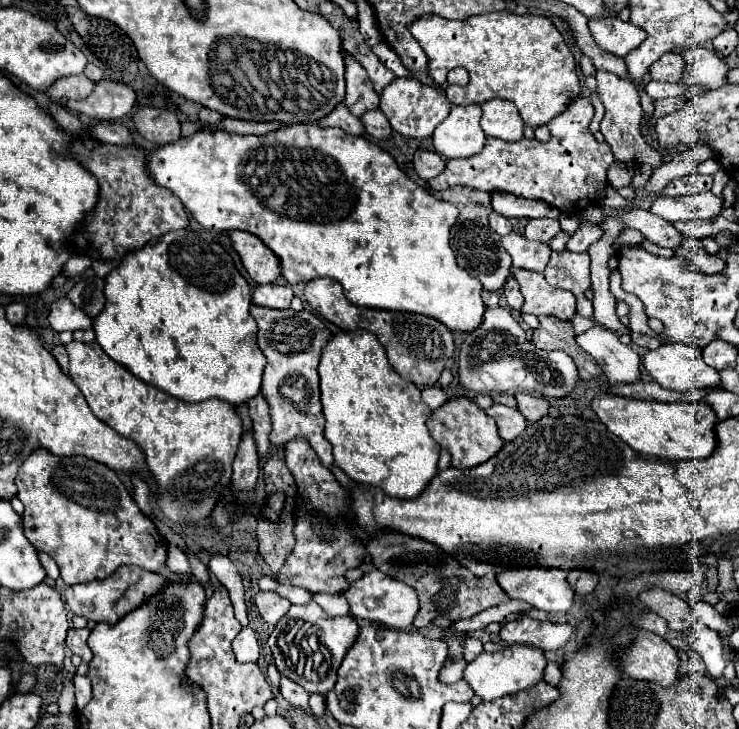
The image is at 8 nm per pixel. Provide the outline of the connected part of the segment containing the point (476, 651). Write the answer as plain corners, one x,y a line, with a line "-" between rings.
467,636
465,642
463,642
463,656
467,662
471,662
475,656
479,656
483,652
483,642
473,638
473,636

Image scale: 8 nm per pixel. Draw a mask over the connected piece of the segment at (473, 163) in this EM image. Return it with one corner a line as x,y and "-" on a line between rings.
579,96
567,104
567,110
547,124
551,130
549,142
527,138
521,142
503,142
499,138
487,138
485,148
479,154
447,160
445,170
431,178
431,190
441,192
449,186
461,184
483,192
505,192
519,198
543,200
565,214
577,214
597,202
597,192
607,186
607,168
615,160
611,148
589,134
593,114
591,100

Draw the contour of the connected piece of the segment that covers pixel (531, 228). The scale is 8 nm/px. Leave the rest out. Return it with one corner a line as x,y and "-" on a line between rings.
535,218
529,220
529,224
525,226
525,238
529,240
537,240
537,242
549,242
555,234
559,234
559,220
553,218

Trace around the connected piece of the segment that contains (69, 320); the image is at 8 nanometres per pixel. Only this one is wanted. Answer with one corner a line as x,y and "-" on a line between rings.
69,298
55,300
51,304
51,308
49,308
47,320
49,320
49,326
55,332
63,332
63,330
71,330
71,332
75,332
75,330
87,330
93,324
93,320
87,314
83,314
83,310
75,308
69,302

